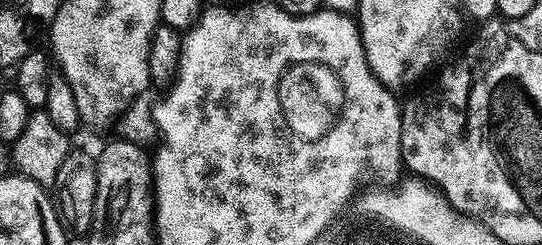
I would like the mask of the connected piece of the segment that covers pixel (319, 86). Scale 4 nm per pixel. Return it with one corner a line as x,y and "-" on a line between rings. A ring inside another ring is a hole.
288,62
280,66
282,76
282,114
290,130
302,142
312,142
322,138
326,132
340,124
344,118
344,104
348,104
346,84
344,80
336,80
340,76
336,68
320,62

